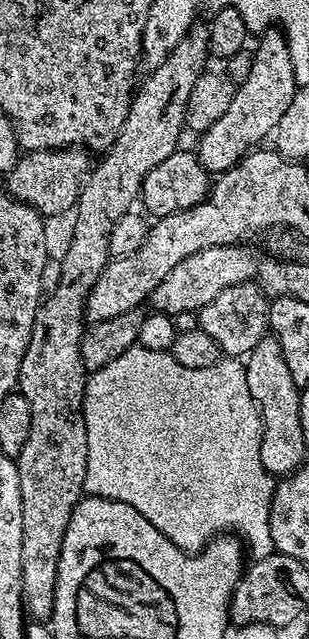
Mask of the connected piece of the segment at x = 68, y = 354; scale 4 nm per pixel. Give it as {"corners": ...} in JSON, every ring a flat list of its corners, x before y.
{"corners":[[197,21,188,29,187,35,170,53,164,57,163,63,149,72,146,80,141,80,130,101,130,112,116,137,116,141,101,156,102,159,93,164,90,178,82,186,76,204,78,209,75,235,72,237,68,253,61,259,60,281,56,289,52,289,38,305,34,318,32,337,28,341,28,349,24,349,24,357,18,370,17,390,28,397,28,405,32,408,32,430,28,432,28,441,24,449,20,449,16,460,20,473,20,513,24,529,24,545,22,546,22,602,24,611,31,620,46,621,54,611,54,590,56,589,56,573,60,565,60,549,64,545,64,533,68,529,68,521,72,521,72,513,76,505,84,497,84,473,88,469,88,433,84,429,84,413,82,398,86,392,88,372,80,357,80,341,86,318,86,298,92,293,92,285,100,277,112,256,110,253,110,234,120,221,120,217,131,214,130,207,139,198,145,175,152,172,162,161,179,150,182,131,186,127,186,106,188,97,192,97,192,88,196,81,208,69,206,62,211,62,210,28,205,22]]}

